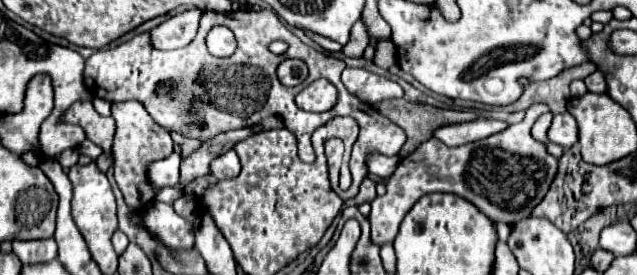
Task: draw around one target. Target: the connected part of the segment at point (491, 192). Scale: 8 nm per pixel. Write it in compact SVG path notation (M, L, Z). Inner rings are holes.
M533 104L523 122L511 124L493 136L471 144L447 148L437 138L423 142L413 154L399 162L387 182L387 192L371 202L369 222L373 244L383 246L385 242L391 242L409 208L423 194L431 192L459 194L473 202L493 222L515 224L521 218L527 218L547 194L557 172L557 158L547 154L545 144L531 136L531 126L543 112L549 112L545 104Z

